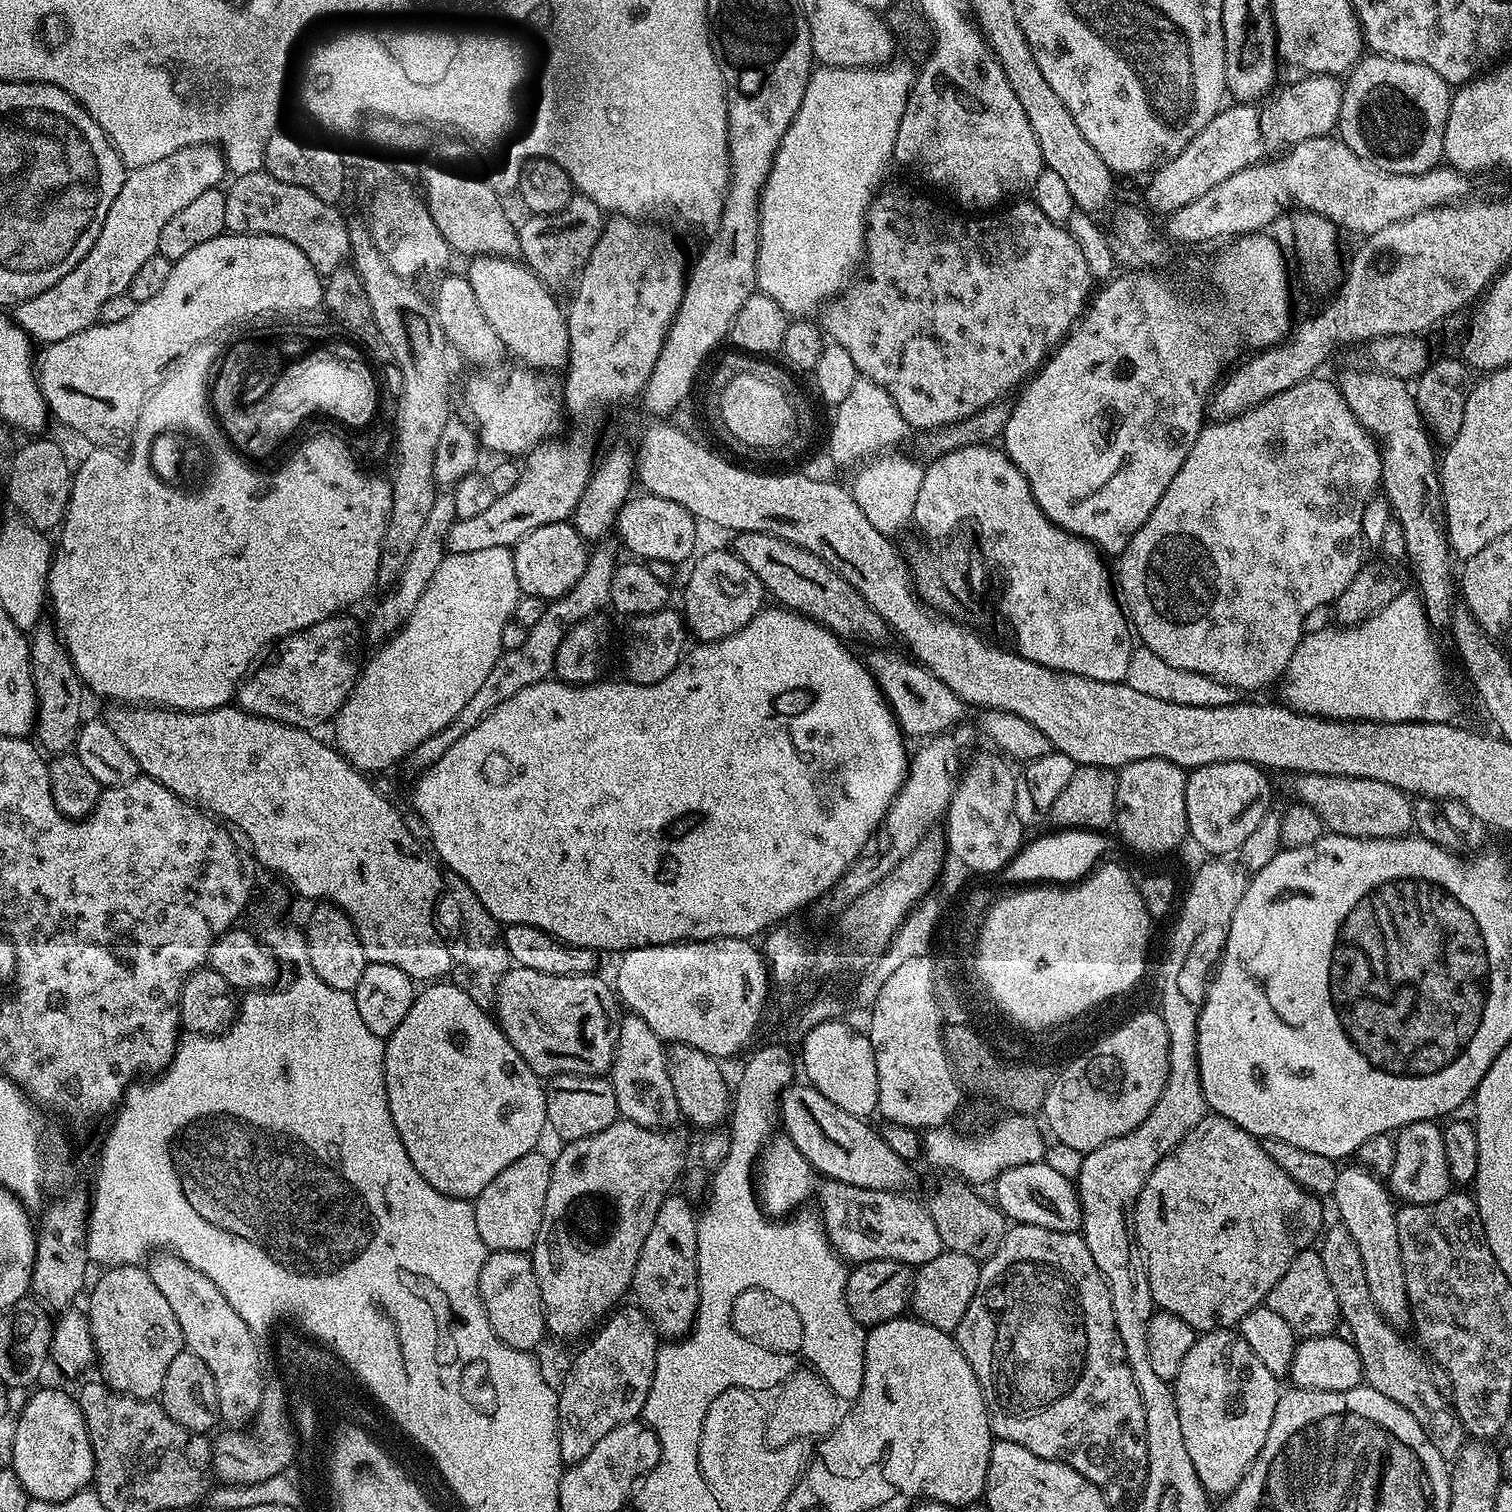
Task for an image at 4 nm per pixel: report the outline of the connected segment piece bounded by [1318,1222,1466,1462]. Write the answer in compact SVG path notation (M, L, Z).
M1339 1222L1333 1224L1332 1229L1329 1227L1319 1237L1318 1251L1322 1266L1330 1277L1334 1298L1338 1298L1343 1327L1348 1327L1347 1335L1358 1350L1358 1358L1362 1358L1367 1387L1378 1390L1378 1394L1386 1394L1386 1398L1398 1402L1402 1410L1410 1410L1418 1426L1422 1426L1426 1438L1434 1442L1434 1450L1438 1450L1446 1462L1455 1461L1466 1442L1466 1433L1452 1400L1438 1394L1432 1381L1429 1361L1422 1355L1421 1349L1411 1339L1403 1340L1398 1329L1388 1323L1378 1306L1374 1306L1374 1298L1370 1298L1370 1286L1366 1286L1366 1270L1362 1270L1362 1254L1358 1254L1358 1246L1354 1246L1350 1230L1346 1230L1346 1226Z

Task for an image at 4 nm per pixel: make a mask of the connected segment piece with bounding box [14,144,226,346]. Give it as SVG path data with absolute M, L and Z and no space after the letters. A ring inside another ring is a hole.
M214 144L186 146L182 150L174 150L174 154L166 154L166 158L158 158L158 162L150 162L150 166L138 166L125 175L122 190L110 202L110 210L106 210L106 222L102 222L102 230L98 230L98 238L94 238L94 246L57 284L41 287L40 291L29 295L23 302L15 305L14 319L16 324L33 341L47 346L54 342L62 342L62 338L70 338L70 334L78 334L91 328L100 318L102 302L110 302L118 294L128 291L134 274L151 256L158 253L158 238L162 234L162 226L184 209L193 198L199 198L206 190L217 187L220 179L226 176L224 154Z

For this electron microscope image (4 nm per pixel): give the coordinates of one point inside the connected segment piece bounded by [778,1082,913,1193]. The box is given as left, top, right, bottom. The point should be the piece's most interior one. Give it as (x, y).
(843, 1147)

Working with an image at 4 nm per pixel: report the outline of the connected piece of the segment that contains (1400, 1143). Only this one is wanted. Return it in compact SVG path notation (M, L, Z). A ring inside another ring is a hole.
M1431 1120L1407 1124L1394 1136L1396 1153L1392 1172L1386 1178L1393 1197L1404 1204L1429 1204L1453 1191L1454 1181L1446 1160L1442 1128Z

